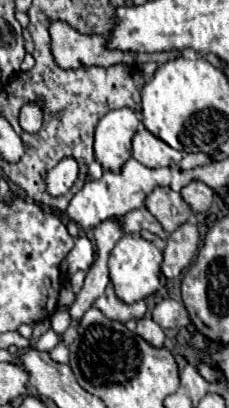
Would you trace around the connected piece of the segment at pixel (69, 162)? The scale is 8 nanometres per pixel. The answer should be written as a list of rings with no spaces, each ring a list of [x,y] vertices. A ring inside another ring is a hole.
[[[64,158],[60,164],[56,164],[56,168],[52,168],[52,172],[46,176],[46,184],[48,184],[48,192],[52,196],[60,196],[66,194],[72,186],[72,180],[78,178],[78,166],[72,158]]]

